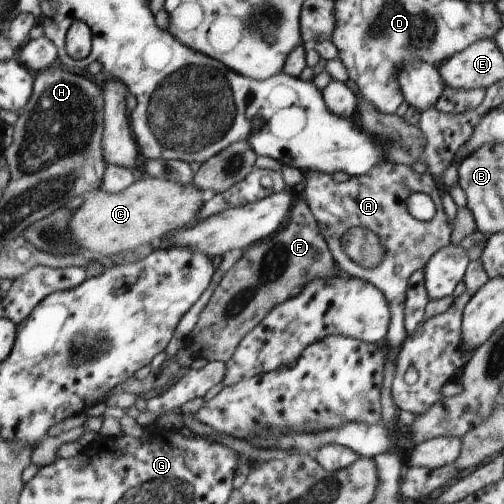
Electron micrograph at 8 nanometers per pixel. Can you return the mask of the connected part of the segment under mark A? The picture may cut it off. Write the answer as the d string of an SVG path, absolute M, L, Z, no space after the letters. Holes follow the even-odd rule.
M382 162L374 166L368 174L352 176L341 183L335 183L331 174L305 172L303 175L304 201L310 207L318 224L318 230L326 241L340 273L371 282L382 291L388 302L392 316L390 316L386 338L382 343L382 348L386 353L386 364L384 364L384 380L382 380L380 390L382 407L380 422L388 430L399 432L399 425L397 425L399 408L392 398L392 381L396 376L397 352L409 335L404 328L403 309L409 276L417 270L424 270L428 260L450 243L451 225L446 218L440 193L434 184L434 178L428 172L418 174L412 170L411 166L394 163ZM414 192L424 192L434 201L436 214L432 220L416 220L410 214L406 200ZM352 228L368 228L381 238L382 246L386 248L386 256L376 268L362 268L342 250L342 236Z

